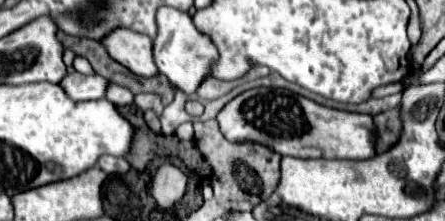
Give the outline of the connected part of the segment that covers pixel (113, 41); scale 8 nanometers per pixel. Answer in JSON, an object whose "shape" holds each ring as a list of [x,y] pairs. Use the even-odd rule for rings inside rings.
{"shape":[[[113,29],[103,39],[103,45],[107,53],[121,65],[129,67],[135,75],[141,77],[153,77],[157,75],[157,67],[153,65],[153,53],[151,53],[151,39],[131,31],[131,29]]]}

